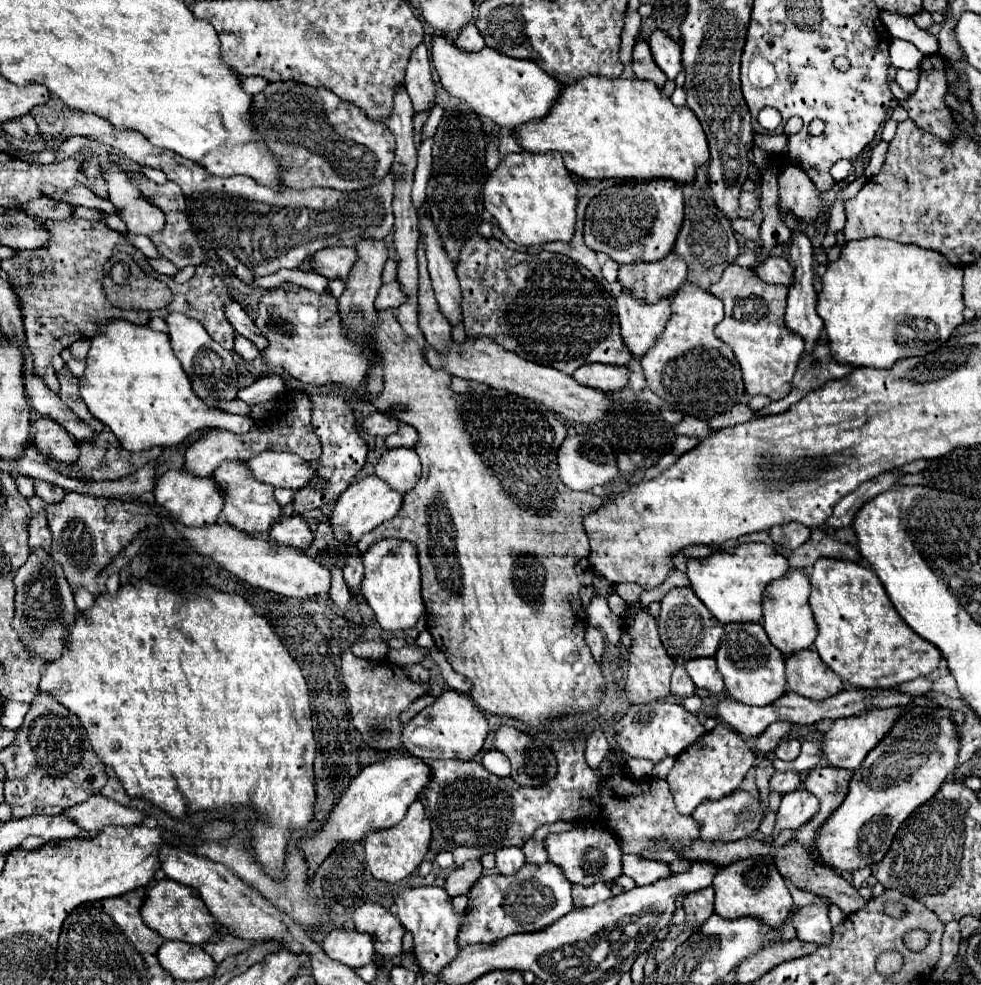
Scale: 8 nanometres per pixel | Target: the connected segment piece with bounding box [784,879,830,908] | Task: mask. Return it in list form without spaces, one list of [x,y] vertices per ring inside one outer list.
[[[784,879],[794,901],[796,907],[803,907],[804,905],[811,904],[814,900],[820,899],[830,904],[827,898],[813,895],[811,892],[797,889],[788,879]]]

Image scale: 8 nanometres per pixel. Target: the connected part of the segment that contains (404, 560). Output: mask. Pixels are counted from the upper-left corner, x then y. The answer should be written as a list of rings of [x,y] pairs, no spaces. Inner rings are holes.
[[[381,539],[363,553],[363,565],[365,575],[361,581],[361,595],[373,609],[377,623],[389,633],[413,629],[425,609],[421,599],[421,577],[415,545],[409,541]]]

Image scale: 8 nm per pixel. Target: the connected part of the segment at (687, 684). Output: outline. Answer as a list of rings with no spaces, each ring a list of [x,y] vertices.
[[[683,665],[675,667],[675,671],[673,671],[671,693],[673,695],[679,695],[679,697],[691,697],[695,693],[695,685],[693,685],[691,677],[685,673],[685,667]]]

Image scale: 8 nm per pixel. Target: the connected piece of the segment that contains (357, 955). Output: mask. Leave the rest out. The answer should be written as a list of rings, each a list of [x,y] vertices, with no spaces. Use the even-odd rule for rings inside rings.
[[[335,929],[335,931],[327,933],[321,947],[331,959],[341,961],[351,969],[367,965],[375,959],[373,937],[369,937],[365,933],[357,933],[357,931]]]

